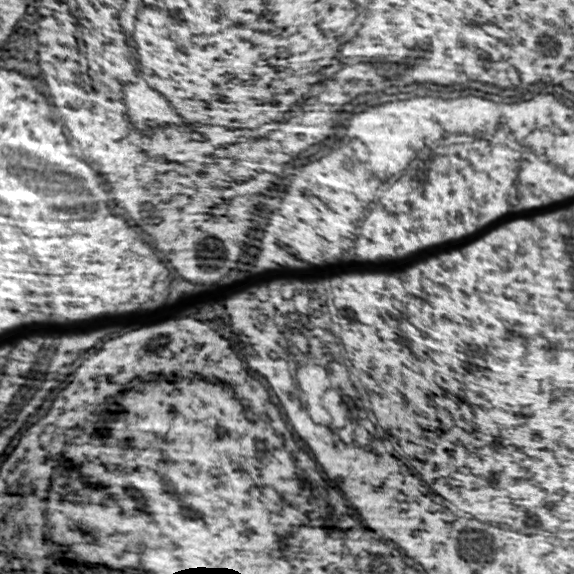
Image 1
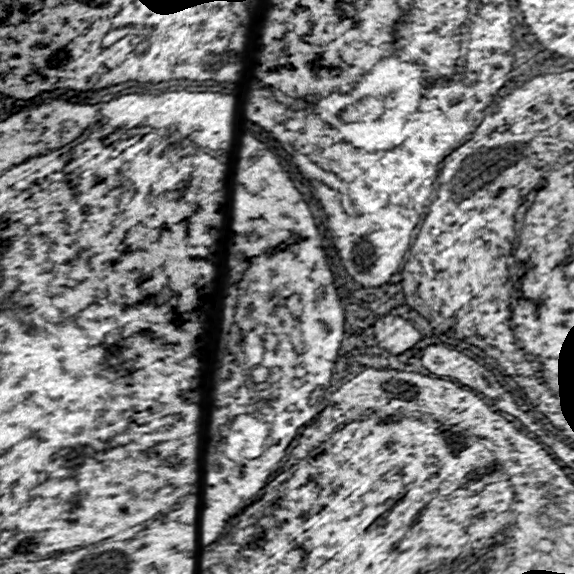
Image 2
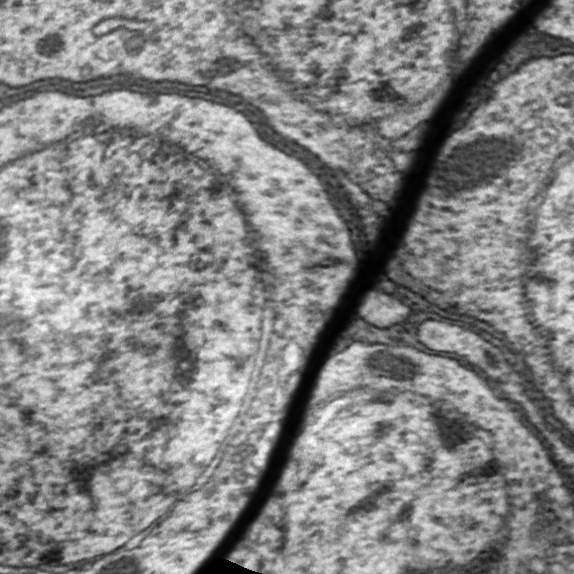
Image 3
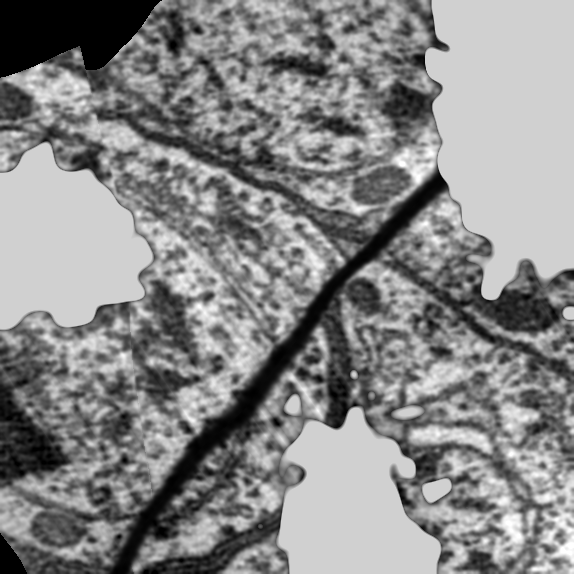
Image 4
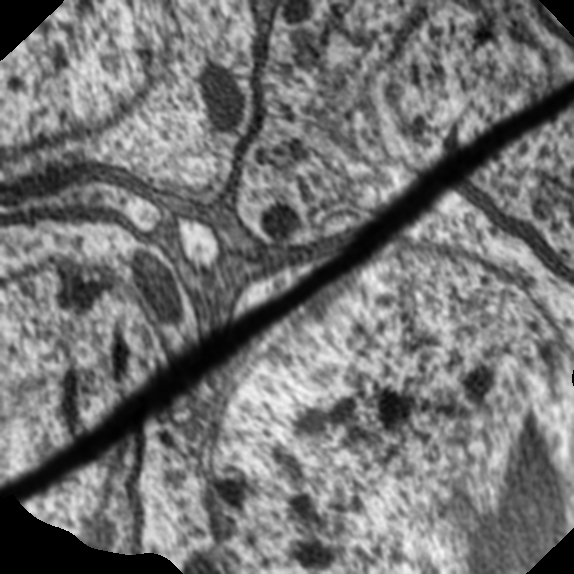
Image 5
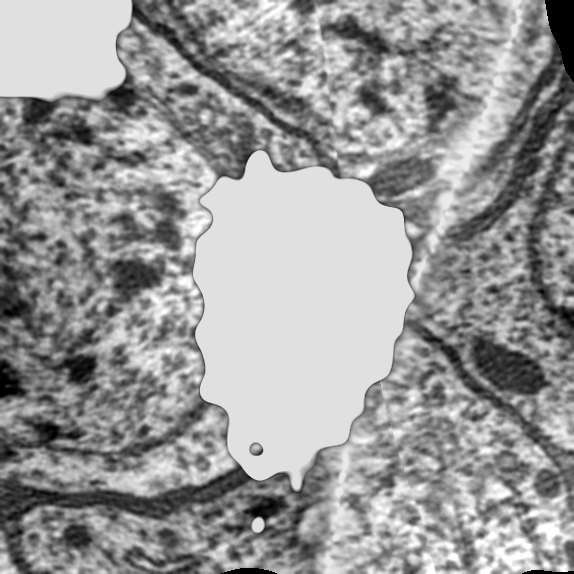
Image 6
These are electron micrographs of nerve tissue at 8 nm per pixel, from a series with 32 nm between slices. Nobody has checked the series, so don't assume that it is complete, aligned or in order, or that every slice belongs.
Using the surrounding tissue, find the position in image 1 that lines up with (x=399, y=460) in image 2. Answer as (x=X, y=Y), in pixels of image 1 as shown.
(x=165, y=437)

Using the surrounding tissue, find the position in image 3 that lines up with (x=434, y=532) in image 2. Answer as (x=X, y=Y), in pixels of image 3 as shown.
(x=424, y=531)

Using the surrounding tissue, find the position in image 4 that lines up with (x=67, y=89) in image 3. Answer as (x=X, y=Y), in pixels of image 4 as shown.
(x=151, y=573)

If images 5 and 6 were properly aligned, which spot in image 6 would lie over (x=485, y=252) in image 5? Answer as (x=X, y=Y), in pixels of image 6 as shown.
(x=165, y=454)

